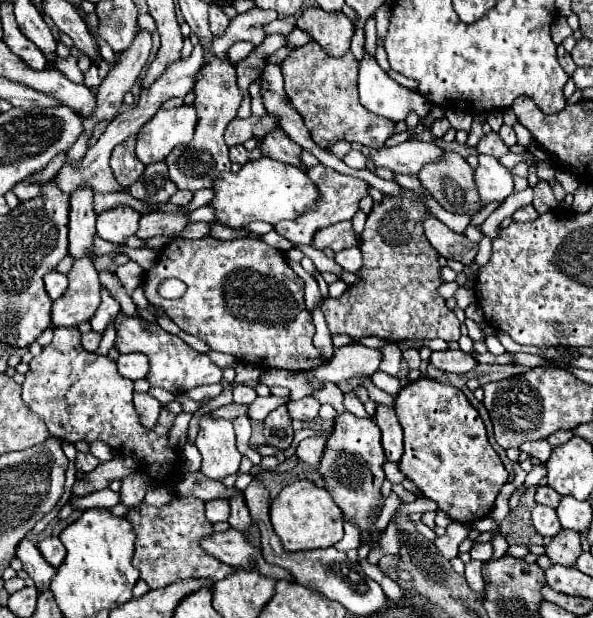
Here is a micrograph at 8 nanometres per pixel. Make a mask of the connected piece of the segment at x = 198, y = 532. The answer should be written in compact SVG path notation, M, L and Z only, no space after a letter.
M172 491L172 501L168 505L152 507L142 501L134 507L128 507L128 513L124 517L130 521L132 531L136 533L132 565L140 571L140 579L144 579L150 585L150 589L160 589L178 579L188 577L220 581L234 573L234 567L218 561L216 557L210 557L200 547L200 539L210 537L214 533L212 523L204 515L202 499L182 497L176 491Z

